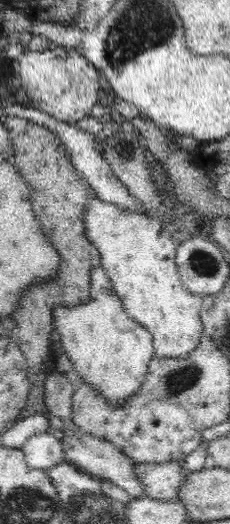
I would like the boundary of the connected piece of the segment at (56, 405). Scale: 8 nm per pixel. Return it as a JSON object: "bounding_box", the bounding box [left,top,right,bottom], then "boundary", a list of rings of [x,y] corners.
{"bounding_box":[44,371,74,420],"boundary":[[[54,371],[50,374],[46,379],[45,393],[44,403],[51,415],[63,420],[71,417],[74,385],[66,374],[61,371]]]}

